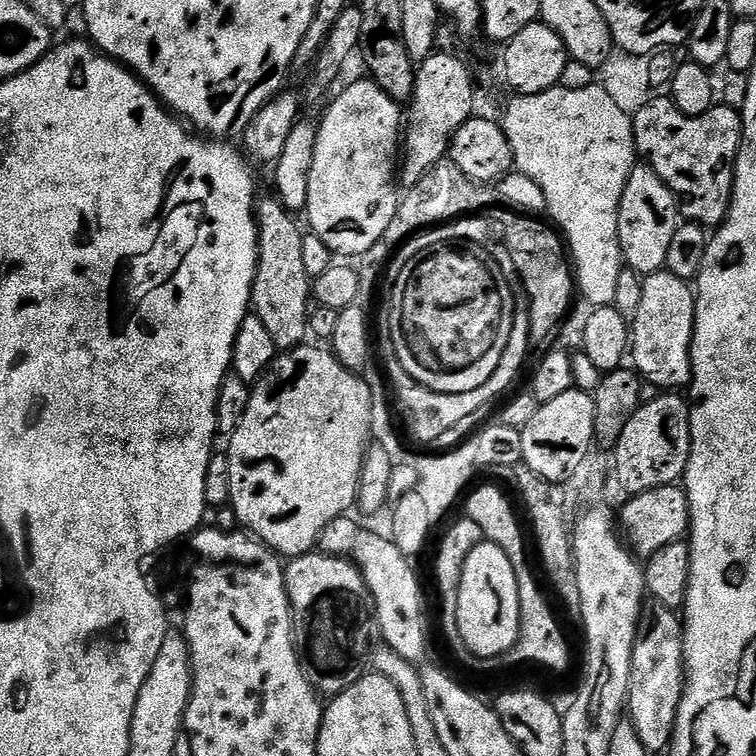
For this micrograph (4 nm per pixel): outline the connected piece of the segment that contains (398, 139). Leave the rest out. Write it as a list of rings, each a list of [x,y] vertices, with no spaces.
[[[370,78],[364,80],[356,80],[349,88],[344,88],[336,96],[336,101],[328,108],[328,113],[321,119],[318,124],[316,133],[316,149],[314,150],[314,162],[311,170],[308,171],[308,181],[310,182],[310,198],[306,209],[306,217],[308,216],[308,224],[311,235],[322,238],[322,242],[326,242],[326,246],[333,254],[340,258],[352,258],[348,256],[356,256],[362,258],[374,246],[374,242],[378,242],[386,234],[386,226],[390,226],[390,222],[394,222],[394,214],[398,210],[401,197],[396,196],[396,180],[398,184],[398,172],[396,176],[396,147],[402,144],[402,112],[400,116],[401,105],[397,101],[388,97],[381,88],[376,85]]]

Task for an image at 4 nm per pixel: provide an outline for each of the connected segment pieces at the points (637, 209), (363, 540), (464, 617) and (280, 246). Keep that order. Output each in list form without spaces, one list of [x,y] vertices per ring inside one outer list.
[[[650,167],[633,168],[626,182],[626,190],[622,190],[618,210],[618,242],[625,265],[640,273],[641,277],[661,271],[666,265],[666,253],[670,250],[670,242],[681,220],[678,198],[664,185],[662,178],[658,178]]]
[[[345,514],[334,518],[334,522],[322,530],[319,547],[324,555],[350,560],[360,569],[374,598],[383,643],[402,654],[402,658],[411,664],[419,665],[420,659],[428,652],[428,628],[424,625],[424,596],[420,593],[420,580],[412,569],[413,561],[404,556],[387,535],[379,536],[350,517]]]
[[[481,542],[470,550],[466,558],[466,566],[462,570],[462,586],[458,590],[458,606],[456,607],[458,630],[462,634],[462,645],[469,648],[476,658],[499,658],[509,652],[520,633],[520,603],[518,602],[518,578],[514,574],[514,566],[510,558],[496,544]]]
[[[261,197],[254,211],[259,230],[259,260],[252,287],[252,305],[255,315],[265,323],[270,338],[274,339],[277,351],[292,351],[301,347],[309,335],[305,309],[312,295],[312,278],[306,274],[303,264],[305,235],[294,222],[295,217],[277,197]]]

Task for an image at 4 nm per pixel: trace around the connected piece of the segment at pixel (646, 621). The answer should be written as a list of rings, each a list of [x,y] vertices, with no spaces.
[[[645,603],[632,651],[626,712],[649,754],[663,753],[672,742],[678,706],[684,693],[684,678],[684,629],[681,617],[661,604]]]

